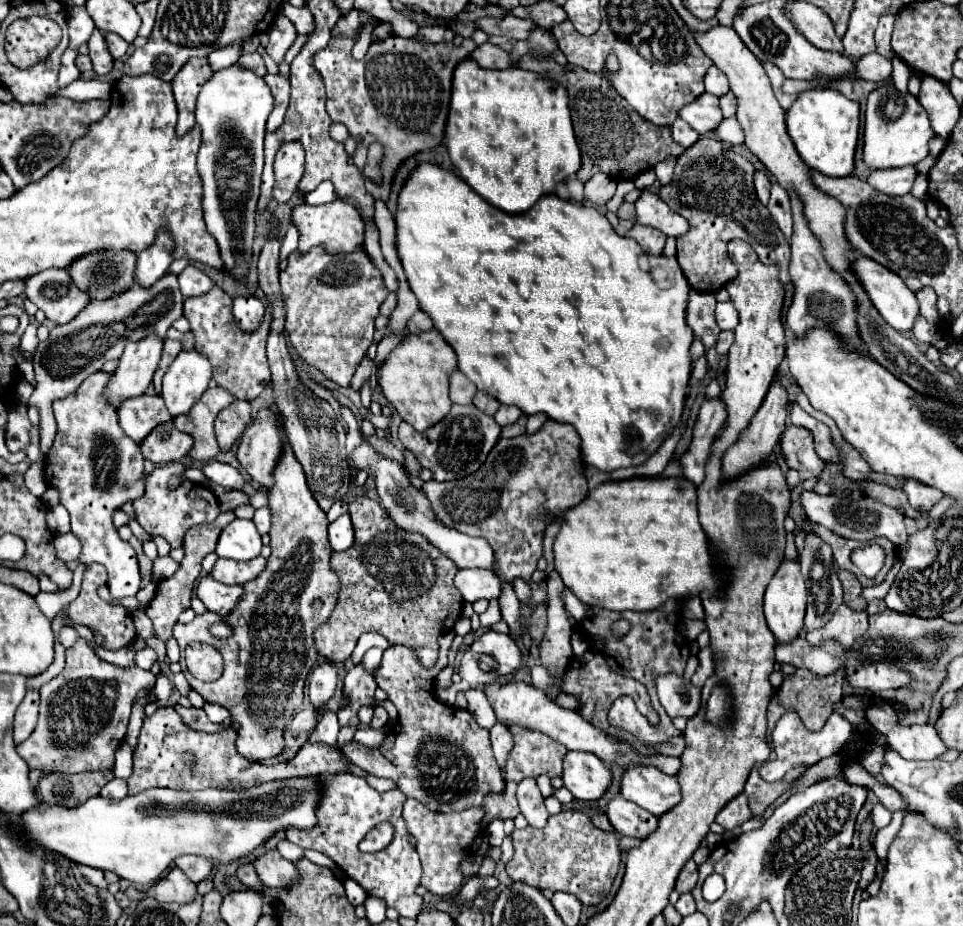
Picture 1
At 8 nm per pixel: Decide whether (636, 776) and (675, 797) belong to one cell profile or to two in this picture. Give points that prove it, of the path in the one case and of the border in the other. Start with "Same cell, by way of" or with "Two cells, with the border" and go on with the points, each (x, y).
Same cell, by way of (663, 803)

